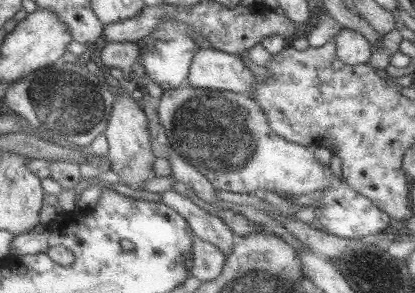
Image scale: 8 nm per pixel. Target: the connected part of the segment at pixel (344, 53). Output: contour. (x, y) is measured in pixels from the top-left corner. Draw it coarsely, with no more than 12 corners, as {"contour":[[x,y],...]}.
{"contour":[[340,28],[335,54],[346,65],[369,61],[371,43],[360,32]]}

